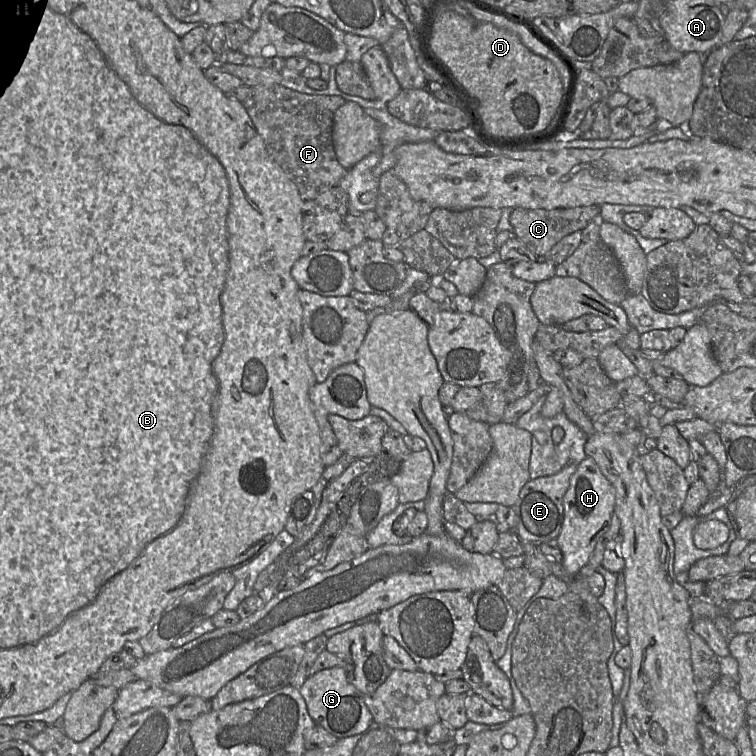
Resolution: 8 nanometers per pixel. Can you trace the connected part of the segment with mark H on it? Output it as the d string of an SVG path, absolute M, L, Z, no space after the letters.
M587 456L577 465L563 497L564 518L556 538L562 552L562 566L570 575L577 575L590 559L597 542L609 529L615 507L615 489L603 475L595 460Z

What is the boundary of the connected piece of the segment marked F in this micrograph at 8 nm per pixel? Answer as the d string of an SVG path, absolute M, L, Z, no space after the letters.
M281 84L252 87L248 97L242 102L257 132L264 140L269 157L280 166L298 189L304 202L302 228L307 241L327 241L339 230L348 214L349 196L338 186L348 170L338 162L332 140L334 114L345 102L340 96L307 95Z

